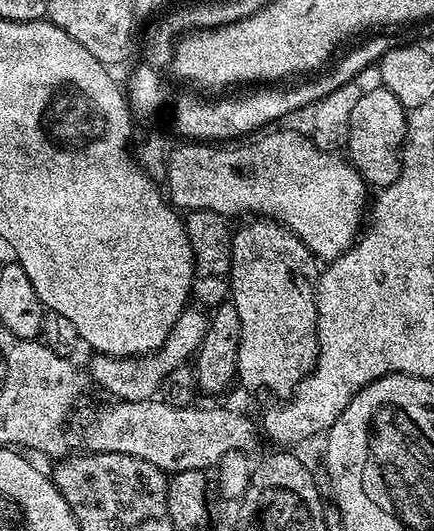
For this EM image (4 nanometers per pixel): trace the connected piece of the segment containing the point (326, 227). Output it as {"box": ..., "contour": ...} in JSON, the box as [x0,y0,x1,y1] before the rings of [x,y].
{"box":[165,128,369,259],"contour":[[[283,128],[272,129],[242,144],[204,144],[188,141],[186,144],[179,144],[183,146],[176,145],[166,158],[165,190],[169,195],[170,205],[183,212],[212,210],[223,214],[228,220],[235,220],[238,214],[273,218],[281,225],[288,226],[316,259],[339,258],[354,244],[364,229],[365,203],[368,201],[369,187],[350,161],[343,159],[342,162],[334,153],[317,148],[296,130],[279,129]]]}

